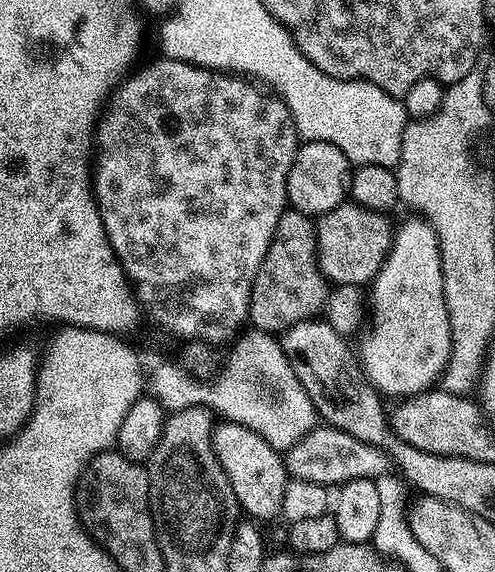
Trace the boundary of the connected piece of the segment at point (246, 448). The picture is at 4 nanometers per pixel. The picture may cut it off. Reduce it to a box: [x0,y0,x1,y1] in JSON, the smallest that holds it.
[212,422,290,522]

